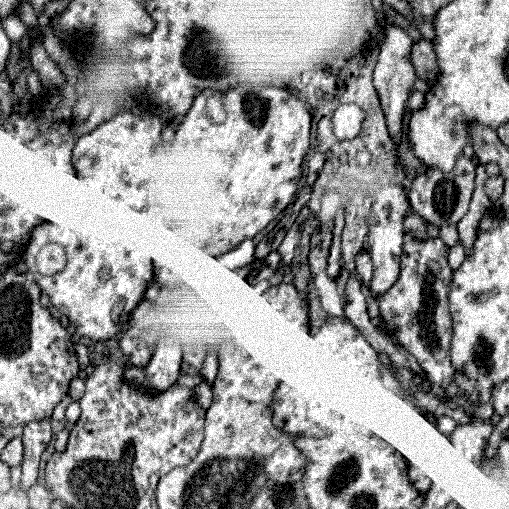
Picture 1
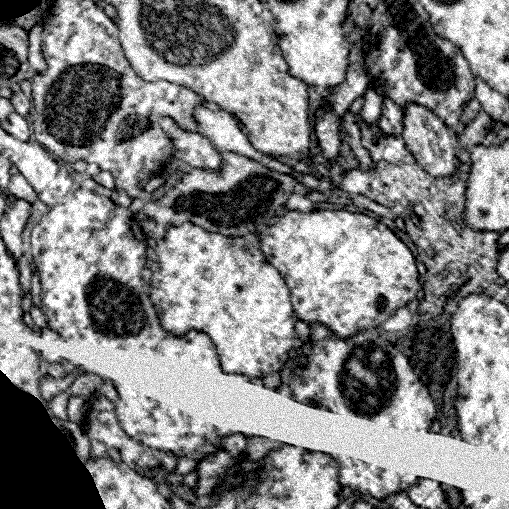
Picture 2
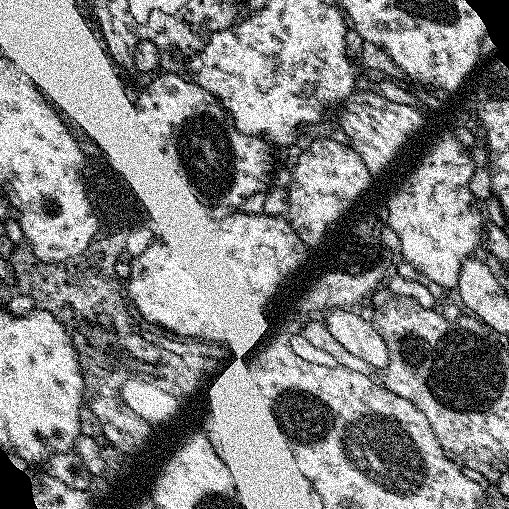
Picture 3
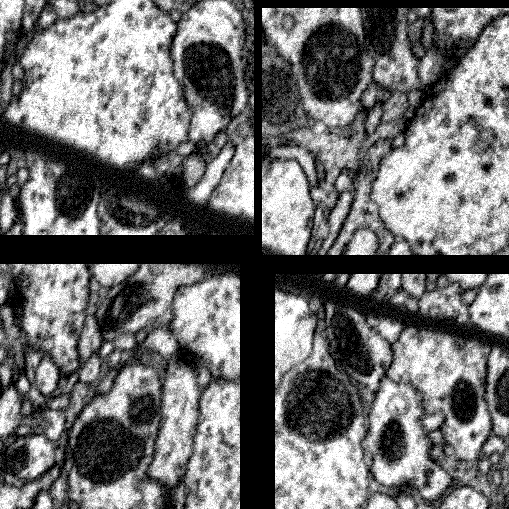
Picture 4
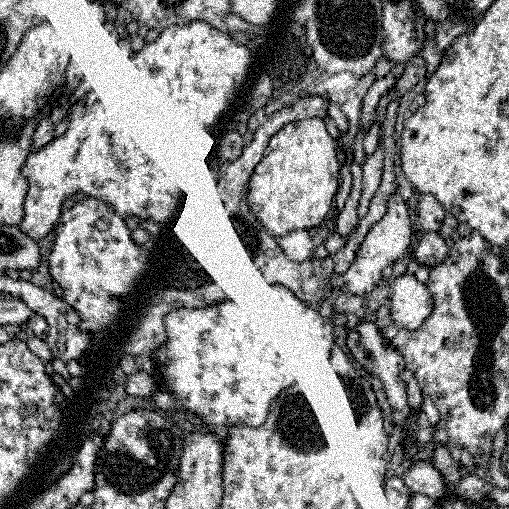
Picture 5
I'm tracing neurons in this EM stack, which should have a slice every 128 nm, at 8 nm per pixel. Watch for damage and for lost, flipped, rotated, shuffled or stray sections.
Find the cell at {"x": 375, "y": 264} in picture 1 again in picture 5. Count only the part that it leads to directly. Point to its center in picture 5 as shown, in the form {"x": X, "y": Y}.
{"x": 430, "y": 212}

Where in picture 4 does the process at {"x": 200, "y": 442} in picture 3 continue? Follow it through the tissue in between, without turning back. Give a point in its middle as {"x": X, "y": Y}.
{"x": 400, "y": 453}

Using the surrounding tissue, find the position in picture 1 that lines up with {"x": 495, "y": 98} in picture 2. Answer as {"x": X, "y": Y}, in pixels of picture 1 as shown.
{"x": 459, "y": 218}

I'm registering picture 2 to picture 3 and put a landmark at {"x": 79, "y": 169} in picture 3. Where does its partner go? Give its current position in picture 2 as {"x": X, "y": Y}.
{"x": 453, "y": 388}

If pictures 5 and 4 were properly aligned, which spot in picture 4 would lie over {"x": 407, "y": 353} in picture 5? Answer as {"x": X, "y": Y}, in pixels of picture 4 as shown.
{"x": 389, "y": 354}

